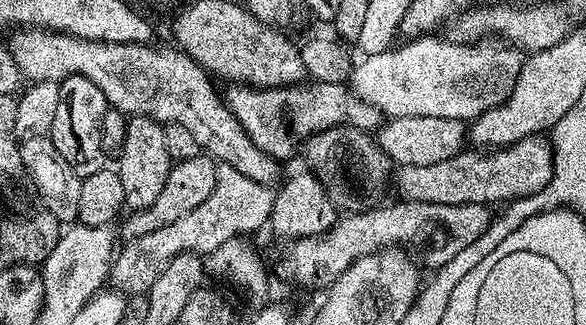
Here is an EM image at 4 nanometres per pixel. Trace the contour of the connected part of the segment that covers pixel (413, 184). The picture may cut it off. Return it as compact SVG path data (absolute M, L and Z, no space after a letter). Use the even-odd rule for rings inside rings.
M531 134L514 144L491 152L461 152L450 160L438 160L438 164L422 164L421 166L401 166L394 174L394 190L401 199L409 202L425 202L426 204L507 204L517 198L525 198L542 188L546 188L552 179L552 144L544 134Z

